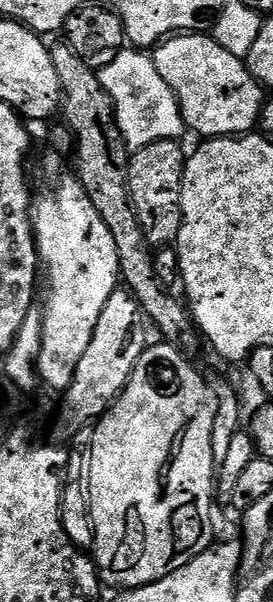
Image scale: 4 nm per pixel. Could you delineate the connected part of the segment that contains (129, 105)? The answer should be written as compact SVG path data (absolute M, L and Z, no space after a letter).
M127 47L99 76L103 87L111 95L117 108L117 122L125 144L136 151L156 141L177 141L187 126L174 92L167 87L167 81L160 75L152 58L143 51Z

